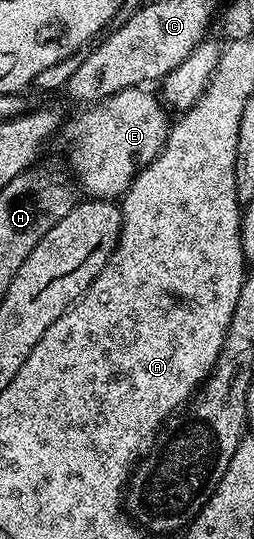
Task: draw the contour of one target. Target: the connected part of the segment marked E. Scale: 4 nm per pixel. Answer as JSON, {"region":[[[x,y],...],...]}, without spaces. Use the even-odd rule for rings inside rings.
{"region":[[[132,86],[116,92],[111,98],[87,105],[74,122],[67,121],[61,127],[60,138],[66,141],[66,158],[70,161],[68,170],[83,195],[121,199],[139,170],[161,152],[172,122],[166,119],[168,110],[163,99],[146,90],[149,89]]]}

